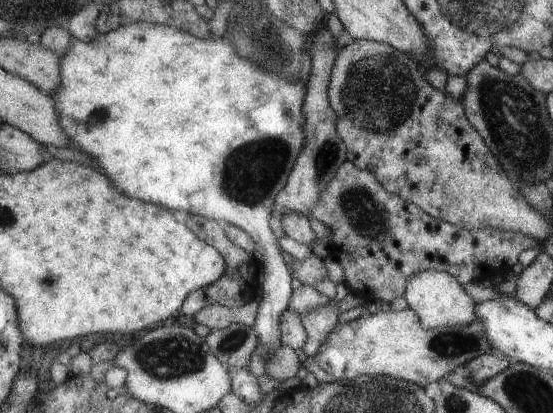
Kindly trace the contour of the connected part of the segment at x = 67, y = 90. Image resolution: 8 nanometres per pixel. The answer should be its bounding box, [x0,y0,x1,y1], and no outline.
[52,21,308,346]

